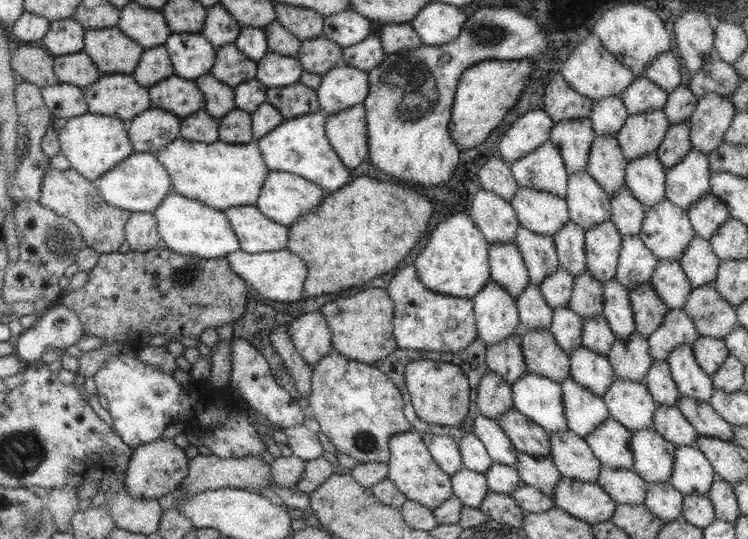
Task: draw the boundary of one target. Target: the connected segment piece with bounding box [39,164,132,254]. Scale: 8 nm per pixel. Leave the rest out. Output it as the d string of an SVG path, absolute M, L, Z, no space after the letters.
M48 164L46 172L44 172L39 203L52 209L58 216L66 216L77 224L80 232L84 234L85 246L92 246L98 253L110 254L120 250L120 246L125 240L124 230L127 220L132 215L129 210L106 204L104 198L100 196L96 182L84 178L72 167L68 170L58 170L52 164Z

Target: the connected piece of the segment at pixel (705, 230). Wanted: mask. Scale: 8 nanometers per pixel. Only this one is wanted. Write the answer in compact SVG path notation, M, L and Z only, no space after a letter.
M711 191L696 200L696 203L692 203L686 211L695 234L706 240L710 240L720 225L730 219L728 207Z

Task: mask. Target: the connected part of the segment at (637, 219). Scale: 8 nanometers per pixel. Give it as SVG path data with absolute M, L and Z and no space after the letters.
M624 185L611 196L611 219L616 229L624 235L638 235L646 216L646 208L634 197L632 191Z

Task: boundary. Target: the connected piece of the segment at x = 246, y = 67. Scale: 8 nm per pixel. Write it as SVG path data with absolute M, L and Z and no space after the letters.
M235 43L217 47L216 54L210 74L221 83L234 88L257 75L258 63L248 58Z

